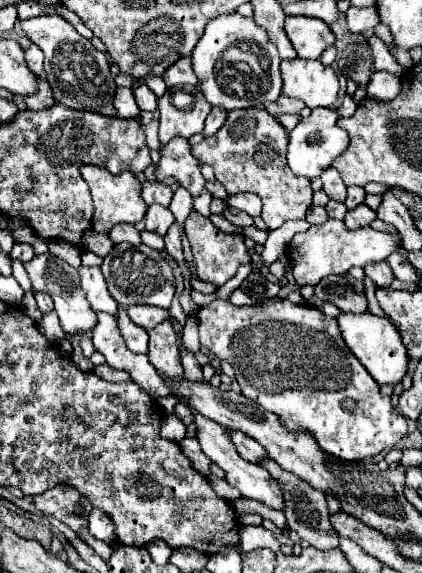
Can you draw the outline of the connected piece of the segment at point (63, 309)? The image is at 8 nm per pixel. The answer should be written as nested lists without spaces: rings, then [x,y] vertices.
[[[43,254],[43,256],[35,256],[35,262],[25,262],[25,270],[31,278],[33,290],[35,292],[45,292],[53,298],[55,312],[57,312],[57,316],[61,320],[61,326],[67,334],[73,334],[77,330],[91,330],[93,328],[93,324],[97,322],[97,316],[89,308],[89,302],[83,296],[83,290],[79,286],[79,274],[73,266],[69,266],[61,258],[55,258],[53,254]]]

